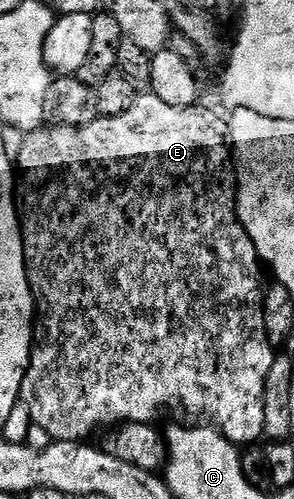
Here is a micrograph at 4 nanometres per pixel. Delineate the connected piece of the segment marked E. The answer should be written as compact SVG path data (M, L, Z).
M151 91L137 96L134 107L122 115L113 117L99 116L95 121L86 123L82 127L66 127L65 125L48 125L35 129L23 138L20 145L20 157L18 153L18 212L20 215L20 234L24 240L24 262L28 272L28 282L32 288L34 298L34 324L32 327L32 354L28 360L28 367L24 371L22 387L20 388L20 400L30 407L32 424L45 428L52 436L53 441L83 441L87 442L95 435L96 429L107 430L109 427L119 427L125 421L134 423L152 423L157 419L160 409L168 409L171 405L181 405L188 413L205 413L211 424L220 430L220 434L231 441L237 447L252 445L256 440L264 437L265 412L263 411L263 392L266 391L266 377L270 372L277 354L272 351L272 345L268 342L268 325L264 322L264 293L260 290L260 269L262 262L256 253L254 243L250 235L246 235L246 227L242 227L240 216L236 210L236 186L238 184L234 176L234 154L232 151L232 136L228 130L228 122L222 116L219 117L212 109L203 109L203 104L197 103L186 107L172 107L164 103Z

